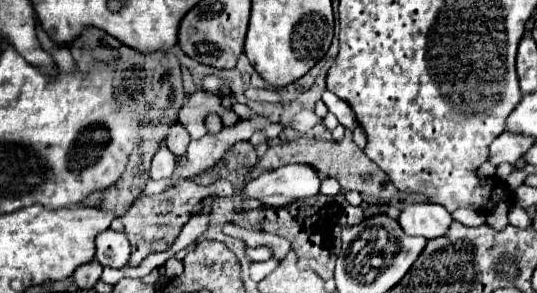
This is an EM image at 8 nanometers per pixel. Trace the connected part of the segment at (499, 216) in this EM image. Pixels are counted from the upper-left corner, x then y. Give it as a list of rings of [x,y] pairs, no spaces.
[[[501,202],[493,212],[487,214],[487,224],[495,230],[503,230],[509,222],[507,222],[507,212],[509,212],[509,204]]]

